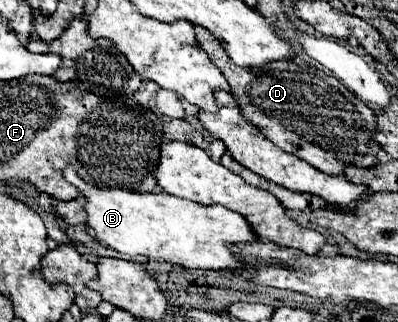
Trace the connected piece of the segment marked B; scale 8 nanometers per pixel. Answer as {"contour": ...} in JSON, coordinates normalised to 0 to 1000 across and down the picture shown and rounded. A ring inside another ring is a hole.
{"contour":[[[163,519],[158,543],[173,568],[183,568],[209,612],[219,612],[219,705],[234,711],[234,736],[249,742],[254,761],[279,767],[299,786],[319,792],[369,792],[389,811],[420,811],[430,823],[455,823],[475,835],[535,835],[535,842],[560,842],[560,835],[606,835],[606,829],[656,829],[656,823],[691,823],[691,811],[671,804],[611,804],[595,798],[580,780],[580,761],[601,755],[636,755],[651,736],[631,717],[631,699],[606,680],[601,661],[585,661],[580,649],[560,637],[500,637],[485,624],[465,624],[440,606],[420,599],[329,599],[314,587],[244,587],[219,575],[198,543],[188,537],[183,519]]]}

